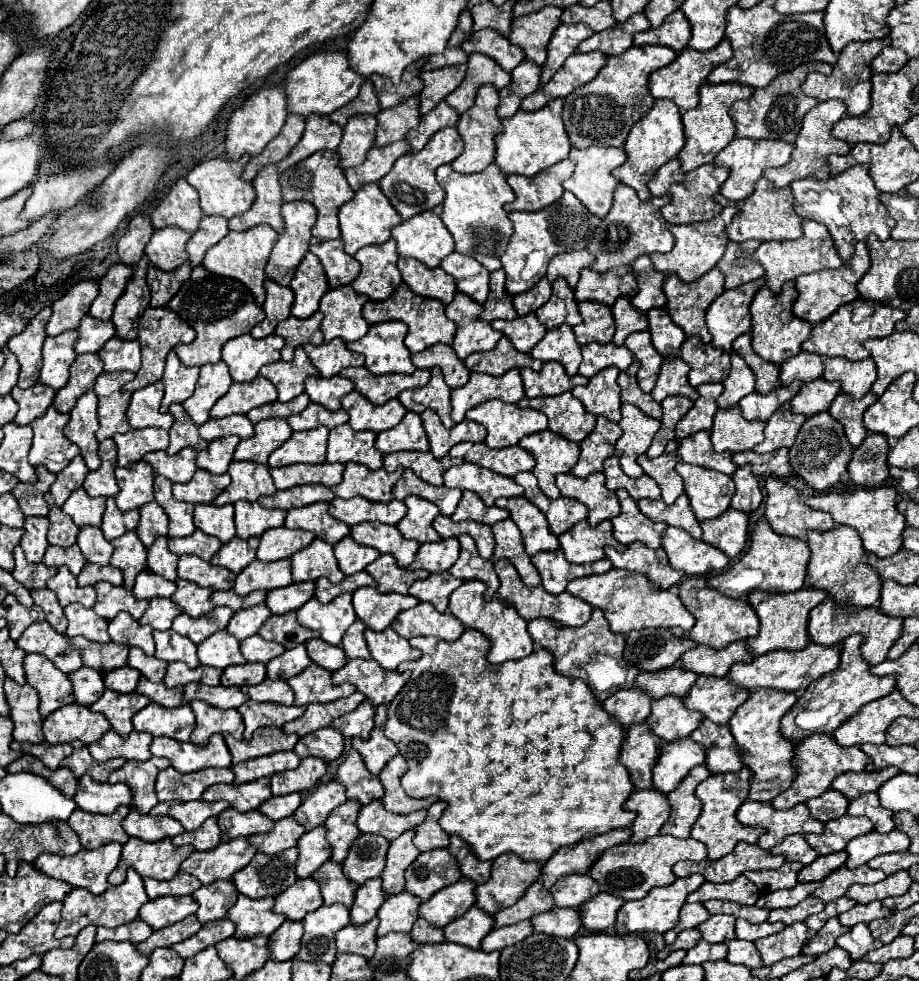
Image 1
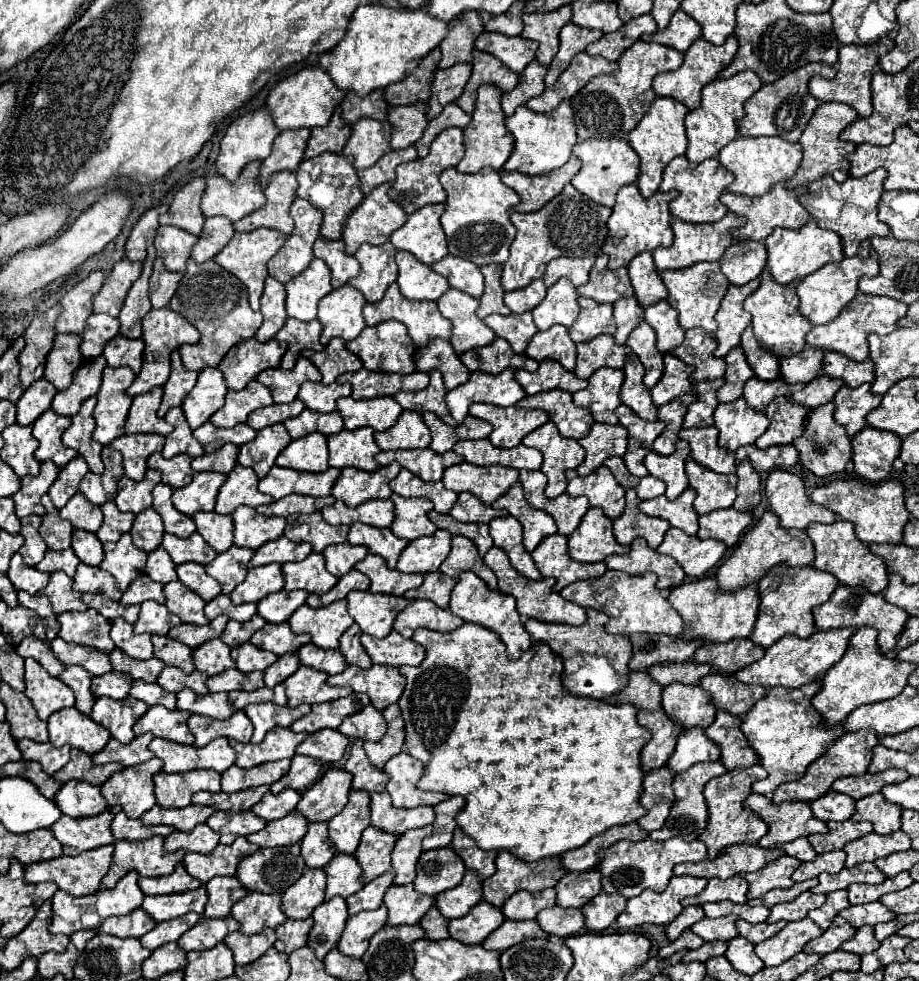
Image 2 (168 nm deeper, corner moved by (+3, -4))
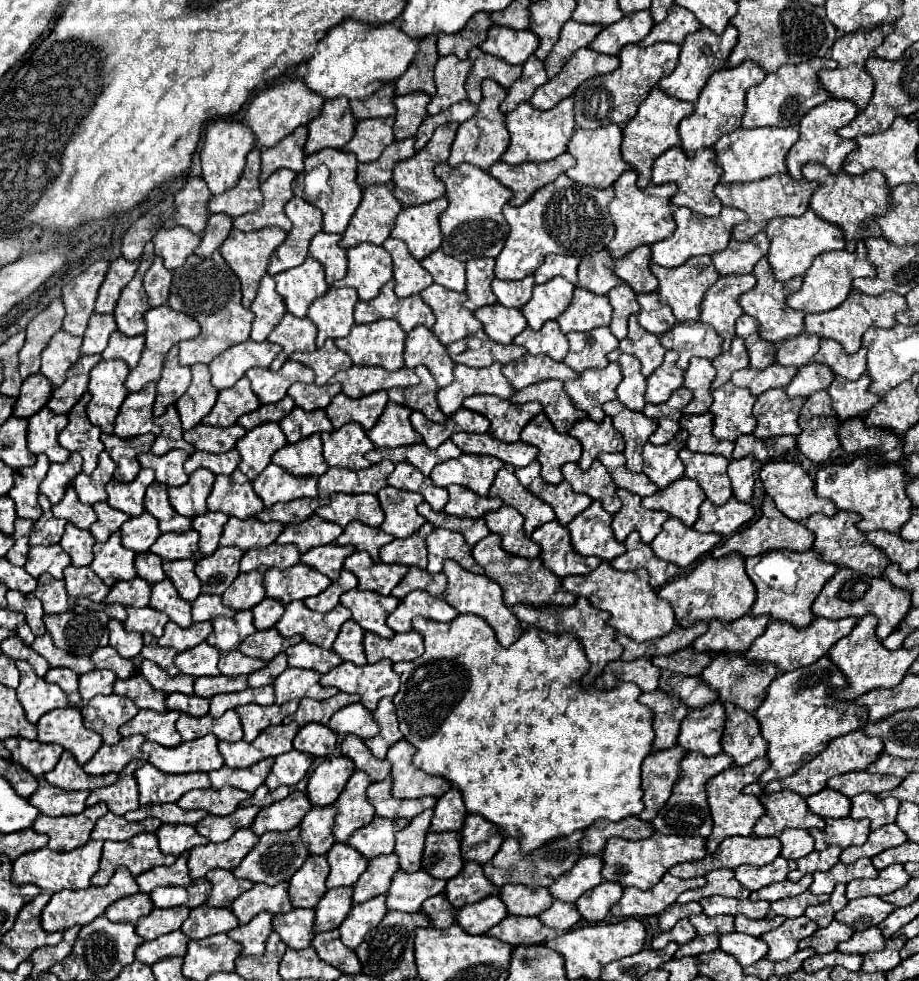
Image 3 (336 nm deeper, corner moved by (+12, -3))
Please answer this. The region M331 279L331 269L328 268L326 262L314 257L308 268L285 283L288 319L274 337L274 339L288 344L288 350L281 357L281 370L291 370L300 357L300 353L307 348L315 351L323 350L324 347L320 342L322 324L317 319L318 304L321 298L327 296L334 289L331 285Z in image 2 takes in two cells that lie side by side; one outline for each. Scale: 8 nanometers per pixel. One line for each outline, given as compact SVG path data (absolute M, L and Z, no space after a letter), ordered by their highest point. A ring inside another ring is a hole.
M314 257L308 268L285 283L288 317L301 322L316 320L319 301L334 289L331 279L326 262Z
M288 317L283 328L274 337L288 344L288 350L281 357L281 370L291 370L300 353L307 348L315 351L323 350L324 347L320 342L321 331L322 324L319 319L301 322L296 318Z

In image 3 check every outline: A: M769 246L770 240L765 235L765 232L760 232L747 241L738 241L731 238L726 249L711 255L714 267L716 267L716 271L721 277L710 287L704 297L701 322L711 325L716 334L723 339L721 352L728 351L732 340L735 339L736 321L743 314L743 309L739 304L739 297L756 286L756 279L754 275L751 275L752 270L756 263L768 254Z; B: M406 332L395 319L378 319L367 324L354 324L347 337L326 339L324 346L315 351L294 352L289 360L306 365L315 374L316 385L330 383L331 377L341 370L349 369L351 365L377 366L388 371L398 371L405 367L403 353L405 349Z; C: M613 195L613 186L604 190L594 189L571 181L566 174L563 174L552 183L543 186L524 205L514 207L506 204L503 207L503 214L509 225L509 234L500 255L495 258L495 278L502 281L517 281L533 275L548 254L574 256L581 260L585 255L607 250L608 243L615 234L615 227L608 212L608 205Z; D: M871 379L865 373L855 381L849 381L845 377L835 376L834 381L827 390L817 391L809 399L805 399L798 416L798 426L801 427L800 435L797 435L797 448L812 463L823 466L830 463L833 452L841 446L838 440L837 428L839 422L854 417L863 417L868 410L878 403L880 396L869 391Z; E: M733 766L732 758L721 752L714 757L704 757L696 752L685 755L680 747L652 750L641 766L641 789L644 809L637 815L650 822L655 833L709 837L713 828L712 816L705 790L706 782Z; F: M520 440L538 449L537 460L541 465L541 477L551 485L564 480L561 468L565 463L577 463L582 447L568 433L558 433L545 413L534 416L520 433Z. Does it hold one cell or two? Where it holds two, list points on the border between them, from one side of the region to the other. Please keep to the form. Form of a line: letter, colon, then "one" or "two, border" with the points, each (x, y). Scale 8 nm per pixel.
A: two, border (750, 274), (735, 274), (721, 276)
B: two, border (335, 340), (334, 342), (350, 357), (353, 364)
C: one
D: two, border (827, 390), (831, 406), (839, 421)
E: two, border (685, 755), (679, 763), (680, 774), (672, 785), (671, 793), (661, 808), (648, 821)
F: one

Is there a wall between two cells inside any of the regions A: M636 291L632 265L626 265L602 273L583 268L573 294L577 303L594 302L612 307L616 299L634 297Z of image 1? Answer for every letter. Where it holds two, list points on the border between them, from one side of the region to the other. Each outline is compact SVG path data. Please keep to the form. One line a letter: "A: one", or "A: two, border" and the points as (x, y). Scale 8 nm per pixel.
A: one

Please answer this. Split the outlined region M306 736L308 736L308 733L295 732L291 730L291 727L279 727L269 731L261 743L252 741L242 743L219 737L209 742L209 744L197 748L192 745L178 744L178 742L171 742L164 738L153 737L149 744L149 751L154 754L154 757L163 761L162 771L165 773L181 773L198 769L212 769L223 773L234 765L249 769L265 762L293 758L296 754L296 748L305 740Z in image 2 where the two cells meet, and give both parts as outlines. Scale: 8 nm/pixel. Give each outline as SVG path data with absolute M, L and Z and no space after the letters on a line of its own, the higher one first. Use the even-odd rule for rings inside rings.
M279 727L269 731L261 743L254 743L252 741L242 743L232 739L228 739L228 741L236 753L236 765L239 768L249 769L258 766L258 764L264 764L265 762L293 758L296 754L296 748L305 740L306 736L308 736L308 733L295 732L291 730L291 727Z
M153 737L149 751L163 761L165 773L181 773L190 770L212 769L223 773L236 765L236 753L228 738L219 737L209 744L197 747L178 744L164 738Z

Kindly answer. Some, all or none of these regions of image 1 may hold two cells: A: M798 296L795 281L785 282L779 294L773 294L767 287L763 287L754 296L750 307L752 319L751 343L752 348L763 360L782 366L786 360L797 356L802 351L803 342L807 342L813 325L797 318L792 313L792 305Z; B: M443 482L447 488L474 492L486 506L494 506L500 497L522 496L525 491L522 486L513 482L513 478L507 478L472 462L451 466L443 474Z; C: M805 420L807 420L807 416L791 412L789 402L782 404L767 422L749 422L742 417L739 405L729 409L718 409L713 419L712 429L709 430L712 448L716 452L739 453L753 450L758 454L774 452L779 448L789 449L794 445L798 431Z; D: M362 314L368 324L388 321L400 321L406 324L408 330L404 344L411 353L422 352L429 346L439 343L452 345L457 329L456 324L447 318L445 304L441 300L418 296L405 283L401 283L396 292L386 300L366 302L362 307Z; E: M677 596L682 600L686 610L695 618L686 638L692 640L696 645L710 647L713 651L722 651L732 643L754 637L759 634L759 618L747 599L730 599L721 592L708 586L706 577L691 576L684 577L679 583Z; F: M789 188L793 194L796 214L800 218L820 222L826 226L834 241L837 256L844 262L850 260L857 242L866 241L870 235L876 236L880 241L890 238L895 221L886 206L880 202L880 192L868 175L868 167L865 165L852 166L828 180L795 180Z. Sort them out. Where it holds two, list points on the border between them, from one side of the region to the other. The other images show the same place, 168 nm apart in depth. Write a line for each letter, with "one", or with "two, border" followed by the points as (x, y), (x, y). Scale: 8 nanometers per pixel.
A: one
B: one
C: two, border (765, 422), (763, 428), (764, 439), (751, 449)
D: one
E: one
F: one

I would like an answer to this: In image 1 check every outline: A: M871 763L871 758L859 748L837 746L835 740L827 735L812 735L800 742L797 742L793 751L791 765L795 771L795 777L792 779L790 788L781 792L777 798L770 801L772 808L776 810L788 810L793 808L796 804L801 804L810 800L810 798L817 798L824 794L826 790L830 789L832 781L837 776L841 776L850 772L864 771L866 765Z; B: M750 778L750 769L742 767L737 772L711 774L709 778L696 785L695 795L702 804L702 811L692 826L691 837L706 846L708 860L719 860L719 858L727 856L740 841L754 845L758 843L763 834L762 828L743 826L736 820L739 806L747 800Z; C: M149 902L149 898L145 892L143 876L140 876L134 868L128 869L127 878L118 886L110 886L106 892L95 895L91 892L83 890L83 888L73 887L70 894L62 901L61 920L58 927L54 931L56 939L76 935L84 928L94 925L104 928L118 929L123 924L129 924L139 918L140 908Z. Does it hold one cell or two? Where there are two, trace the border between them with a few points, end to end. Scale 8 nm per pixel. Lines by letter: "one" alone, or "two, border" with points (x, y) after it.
A: one
B: one
C: one

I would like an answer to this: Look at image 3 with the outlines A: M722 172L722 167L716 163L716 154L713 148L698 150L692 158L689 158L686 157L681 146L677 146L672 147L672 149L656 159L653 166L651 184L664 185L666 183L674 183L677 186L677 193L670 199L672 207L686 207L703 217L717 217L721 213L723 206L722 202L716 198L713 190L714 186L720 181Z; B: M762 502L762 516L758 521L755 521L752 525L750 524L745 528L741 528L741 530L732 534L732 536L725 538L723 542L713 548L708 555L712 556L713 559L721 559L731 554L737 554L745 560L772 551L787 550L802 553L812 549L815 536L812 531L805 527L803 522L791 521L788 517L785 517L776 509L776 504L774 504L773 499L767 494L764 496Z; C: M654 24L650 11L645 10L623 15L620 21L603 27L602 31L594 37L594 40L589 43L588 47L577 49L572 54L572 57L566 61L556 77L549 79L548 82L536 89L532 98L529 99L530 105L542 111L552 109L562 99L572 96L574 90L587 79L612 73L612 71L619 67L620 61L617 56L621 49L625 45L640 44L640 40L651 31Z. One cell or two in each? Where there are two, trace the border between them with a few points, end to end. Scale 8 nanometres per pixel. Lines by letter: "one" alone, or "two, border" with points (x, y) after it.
A: one
B: one
C: two, border (588, 46), (596, 52), (616, 56)

